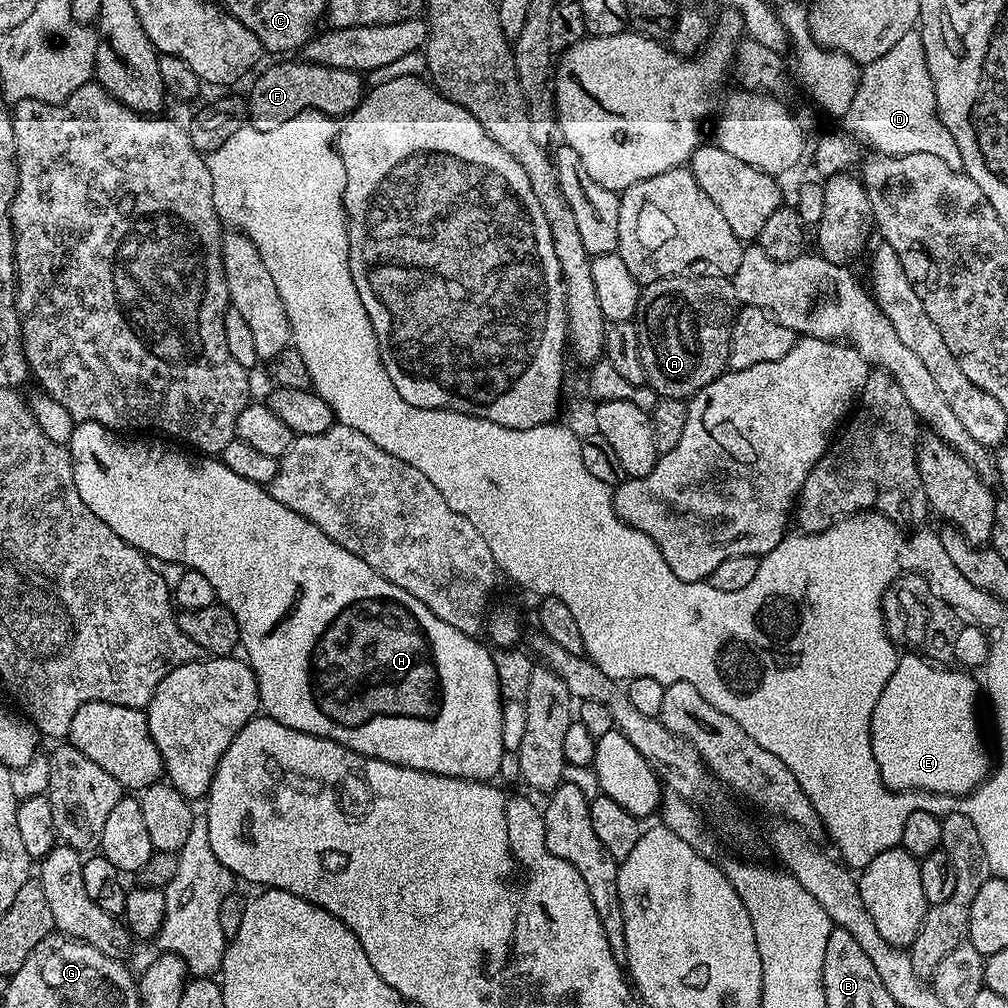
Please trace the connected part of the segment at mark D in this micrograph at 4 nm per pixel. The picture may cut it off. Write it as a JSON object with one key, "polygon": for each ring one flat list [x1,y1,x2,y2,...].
{"polygon":[[919,31,902,34,901,40,895,46,890,46,890,50,882,54,882,58,874,58,874,62,863,65,854,102,850,102,850,110,847,116,843,117,842,124,845,124,862,143,869,144,873,153,881,156,934,154,942,158,946,166,958,169,964,167,962,154,958,154,958,142,954,142,954,134,946,130,946,126,940,120,940,113,936,111,936,91,930,78]]}

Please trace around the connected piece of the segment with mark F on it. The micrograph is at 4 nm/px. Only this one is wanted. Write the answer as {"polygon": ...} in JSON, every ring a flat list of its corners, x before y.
{"polygon":[[288,58,285,64,272,64,252,84,252,93,246,96,246,116,251,127,258,130,274,130,274,126,282,126,282,122,290,122,299,112,315,110,325,112,333,118,347,117,360,104,366,95,365,77,358,72,343,72,330,66,301,62,296,58]]}

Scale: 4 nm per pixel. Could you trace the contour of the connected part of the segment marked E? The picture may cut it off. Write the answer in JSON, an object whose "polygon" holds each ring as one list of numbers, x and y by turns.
{"polygon":[[901,655,897,659,894,674,890,674,890,682,886,682,886,690,882,690,882,698,878,698,874,706,874,714,870,718,874,762,878,762,882,782,893,792,966,796,979,788,990,772,988,752,984,749,980,724,976,721,976,684,967,676,967,671,952,666,937,666,921,656]]}

